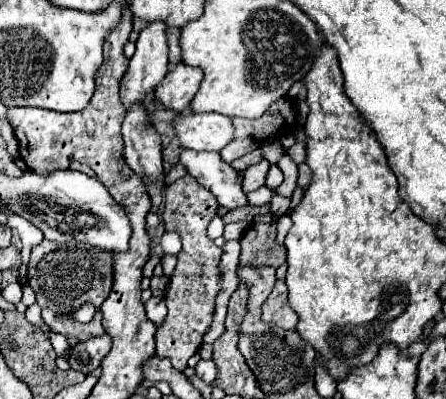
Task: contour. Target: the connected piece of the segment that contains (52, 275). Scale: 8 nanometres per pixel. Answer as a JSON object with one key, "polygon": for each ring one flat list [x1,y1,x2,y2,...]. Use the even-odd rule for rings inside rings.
{"polygon":[[44,239,40,245,36,245,32,249,32,257,30,257,30,265,28,265,28,283,36,293,38,305,42,307,44,323,54,333,62,333,66,337,76,337,78,343,84,343,90,337,102,335,104,327,102,327,100,305,112,291,112,283,108,281,108,273,110,273,112,265,114,265,114,255,100,251,92,245,70,247,66,243,56,243,56,241,48,241,48,239],[102,277,104,277,104,281,102,281],[84,301,90,301,96,305,96,315,90,323,56,319,56,313,72,311]]}

